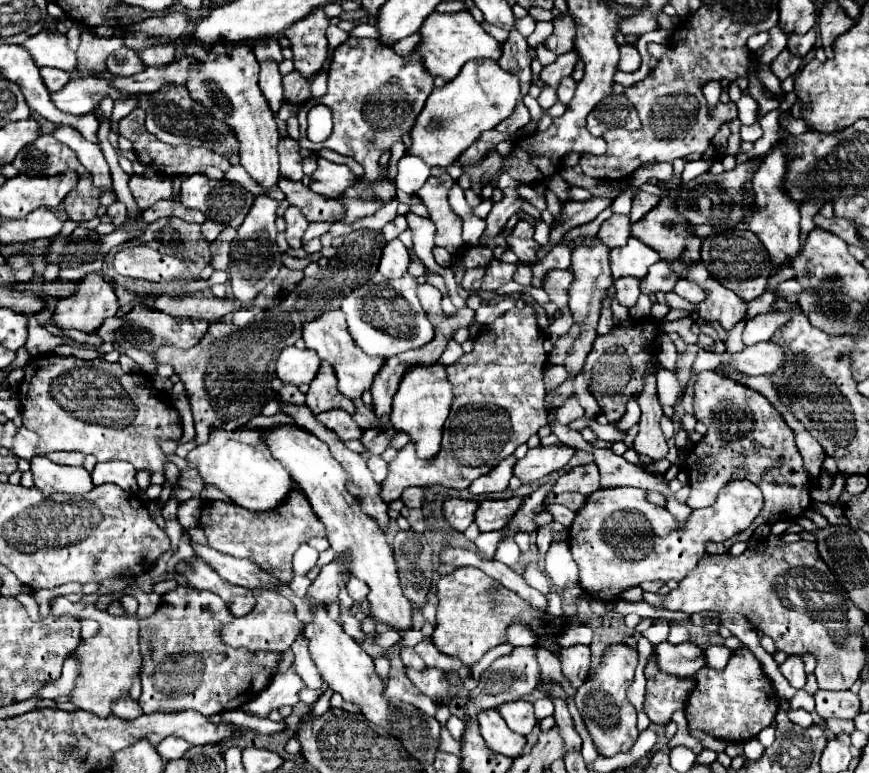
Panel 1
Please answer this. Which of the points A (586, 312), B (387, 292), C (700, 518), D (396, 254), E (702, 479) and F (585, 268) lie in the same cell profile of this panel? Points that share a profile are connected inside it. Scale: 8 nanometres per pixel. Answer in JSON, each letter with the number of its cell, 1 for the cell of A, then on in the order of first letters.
{"A":1,"B":2,"C":3,"D":4,"E":5,"F":1}

